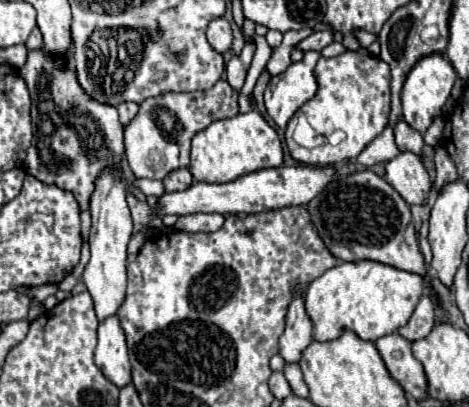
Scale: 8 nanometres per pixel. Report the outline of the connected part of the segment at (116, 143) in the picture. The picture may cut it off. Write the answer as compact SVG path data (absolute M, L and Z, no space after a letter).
M43 49L29 51L25 67L19 75L27 83L31 93L31 121L33 141L27 149L25 171L47 185L57 185L75 195L81 211L89 209L95 181L111 169L115 175L123 173L125 145L123 125L115 107L93 103L85 91L81 91L75 71L63 69L61 59L49 59Z

